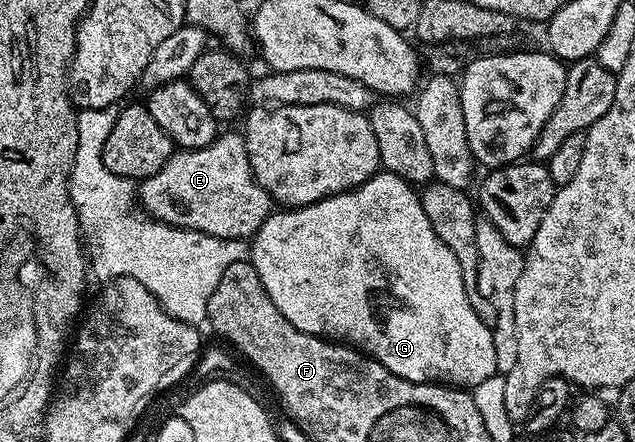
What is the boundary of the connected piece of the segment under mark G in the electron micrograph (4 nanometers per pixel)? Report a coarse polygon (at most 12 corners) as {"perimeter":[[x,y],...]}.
{"perimeter":[[416,186],[272,212],[277,311],[415,385],[497,373]]}

